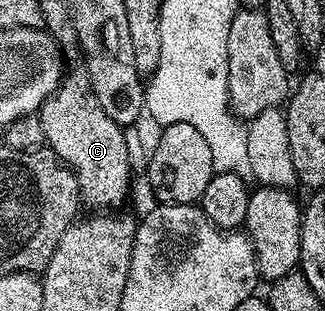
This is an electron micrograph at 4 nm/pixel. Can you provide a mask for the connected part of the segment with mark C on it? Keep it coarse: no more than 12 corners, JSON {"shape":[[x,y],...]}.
{"shape":[[68,71],[41,105],[45,146],[101,212],[129,194],[126,131]]}

